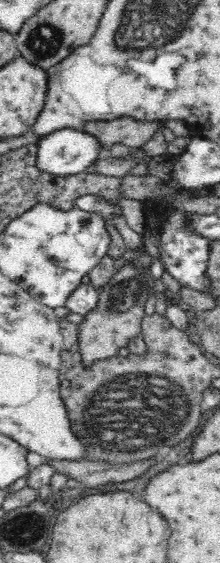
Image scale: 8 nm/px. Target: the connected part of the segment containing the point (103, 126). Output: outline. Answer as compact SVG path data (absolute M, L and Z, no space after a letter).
M123 115L111 120L90 120L83 123L81 130L98 136L104 152L113 144L124 144L132 148L143 146L159 130L160 121L139 120Z

